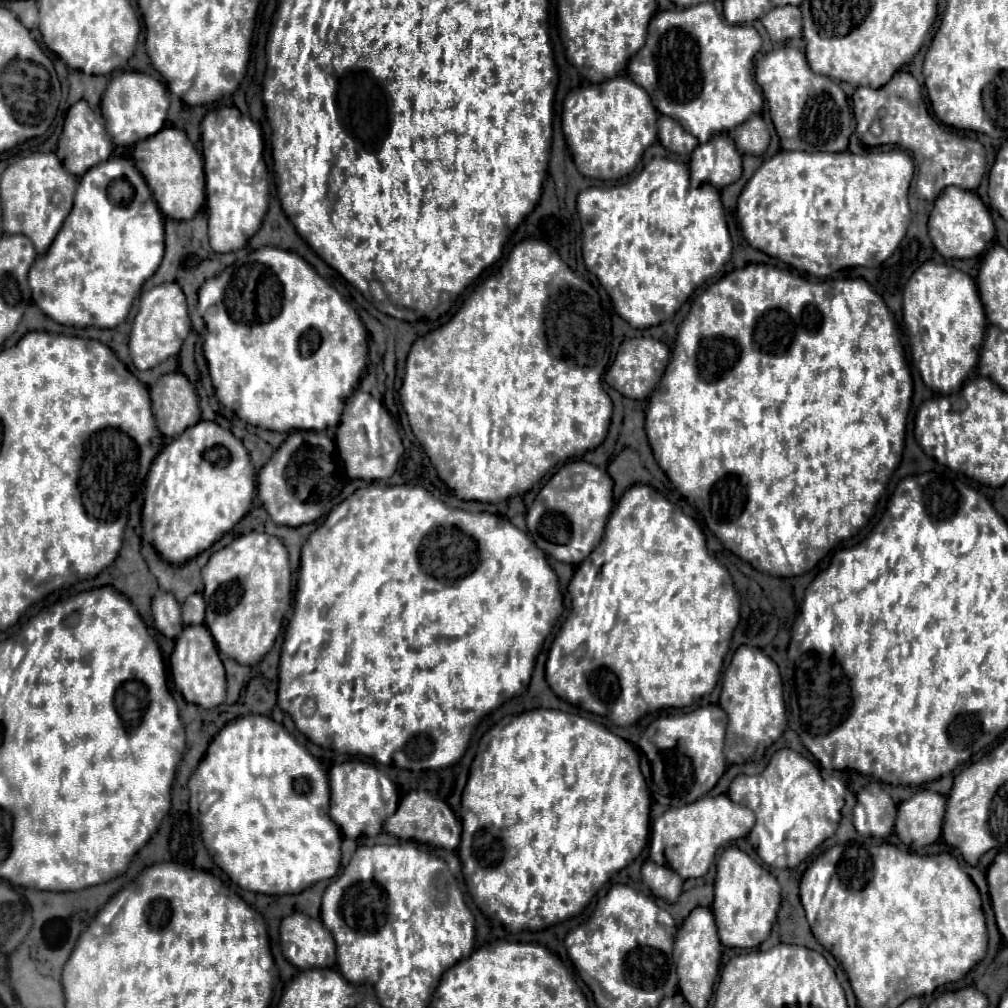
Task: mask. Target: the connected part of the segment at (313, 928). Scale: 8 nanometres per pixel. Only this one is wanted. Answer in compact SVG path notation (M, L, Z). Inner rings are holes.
M304 913L282 919L280 947L284 957L298 969L334 967L336 963L336 947L334 939L330 939L330 931L322 927L320 919L312 919Z

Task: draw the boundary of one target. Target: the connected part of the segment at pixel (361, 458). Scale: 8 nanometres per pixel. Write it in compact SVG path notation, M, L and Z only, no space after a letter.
M356 391L346 403L346 411L342 413L342 421L336 431L336 447L344 461L346 475L350 479L364 479L364 481L384 481L390 478L396 469L386 469L382 459L382 445L380 445L380 403L372 399L368 393Z

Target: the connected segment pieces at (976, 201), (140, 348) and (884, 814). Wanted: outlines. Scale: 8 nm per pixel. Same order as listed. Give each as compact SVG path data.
M946 187L936 199L928 221L928 233L936 251L946 259L972 259L980 257L995 241L995 226L980 197L960 187Z
M162 283L162 285L152 287L150 291L144 291L140 295L140 311L134 319L130 343L128 343L132 363L140 371L160 365L168 357L178 355L188 333L190 333L190 317L188 317L186 297L176 283Z
M872 781L858 793L854 807L854 827L860 835L886 837L896 819L896 805L880 783Z

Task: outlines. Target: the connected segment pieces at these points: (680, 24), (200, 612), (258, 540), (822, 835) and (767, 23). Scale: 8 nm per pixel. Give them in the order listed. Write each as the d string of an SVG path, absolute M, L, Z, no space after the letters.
M700 3L684 11L664 11L656 15L654 21L650 19L648 39L642 51L630 59L628 75L646 89L654 107L662 115L676 119L700 143L706 143L712 135L734 129L762 109L764 97L762 91L756 89L752 77L752 59L760 47L762 39L754 27L731 25L714 9L712 3Z
M190 595L182 603L182 621L184 625L200 625L204 623L204 599L202 595Z
M248 533L212 553L202 569L206 627L218 649L240 665L254 665L272 649L282 617L290 605L288 551L278 537Z
M792 749L776 751L758 775L738 775L728 789L728 797L754 811L756 823L748 841L764 863L778 869L800 865L820 843L830 839L844 805L844 799L822 779L818 765Z
M790 5L774 7L760 21L766 27L766 31L774 43L802 35L802 13L796 5L794 7L790 7Z

